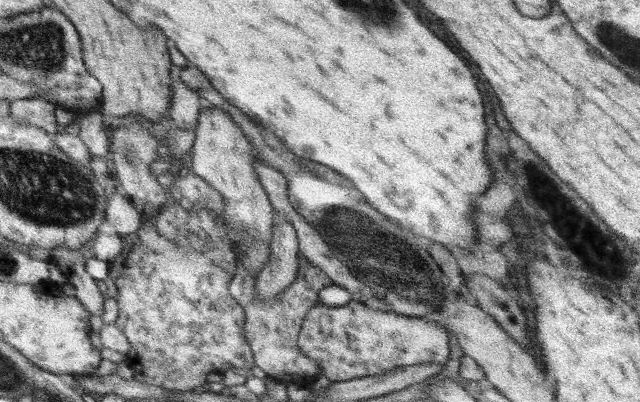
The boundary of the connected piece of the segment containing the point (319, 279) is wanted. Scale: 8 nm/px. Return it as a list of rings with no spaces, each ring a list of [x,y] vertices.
[[[299,256],[295,281],[277,296],[266,300],[258,298],[256,285],[257,277],[249,275],[249,271],[237,261],[236,275],[229,283],[228,291],[244,310],[242,331],[254,354],[254,363],[267,375],[274,376],[285,384],[291,381],[298,383],[308,376],[319,375],[320,366],[299,350],[297,339],[304,316],[315,305],[320,304],[320,290],[334,285],[331,278],[307,259]]]

